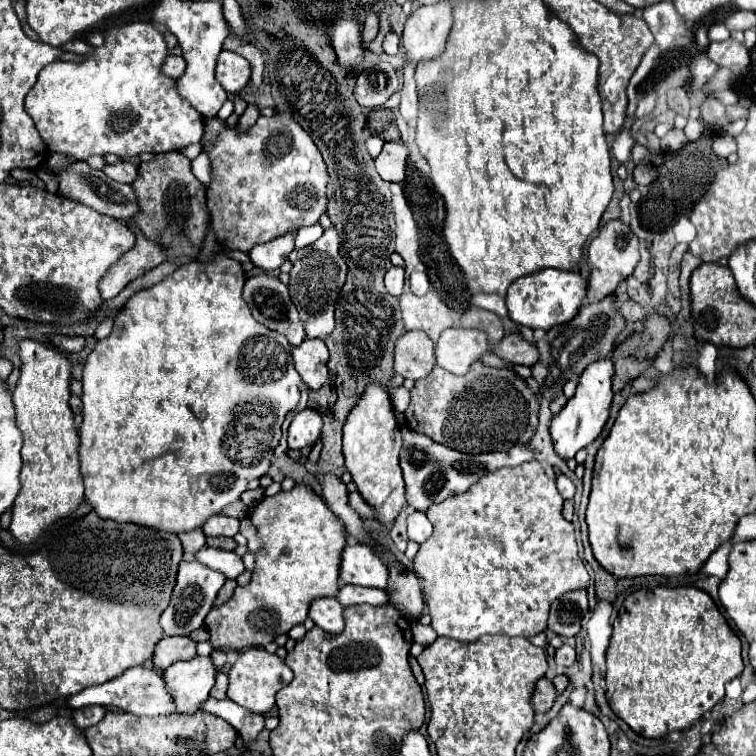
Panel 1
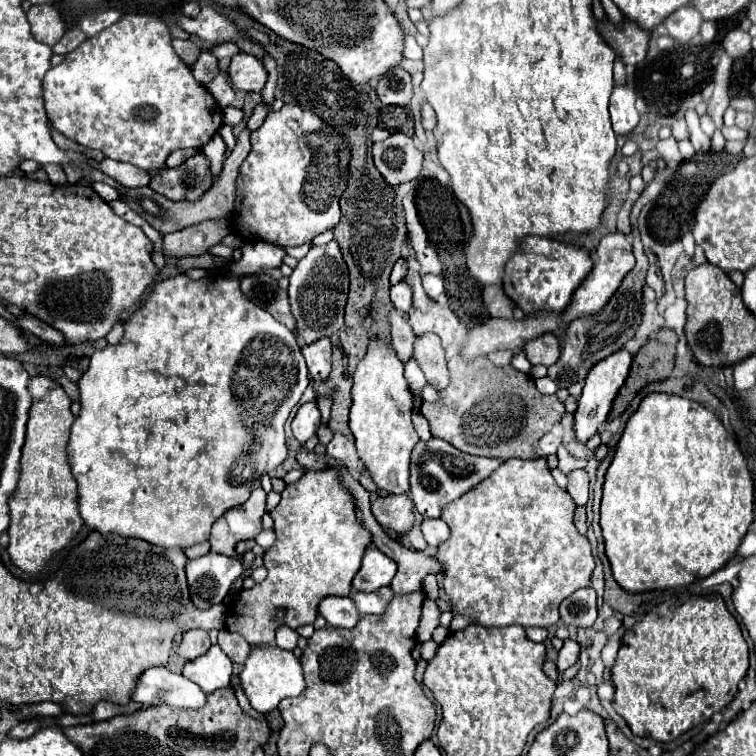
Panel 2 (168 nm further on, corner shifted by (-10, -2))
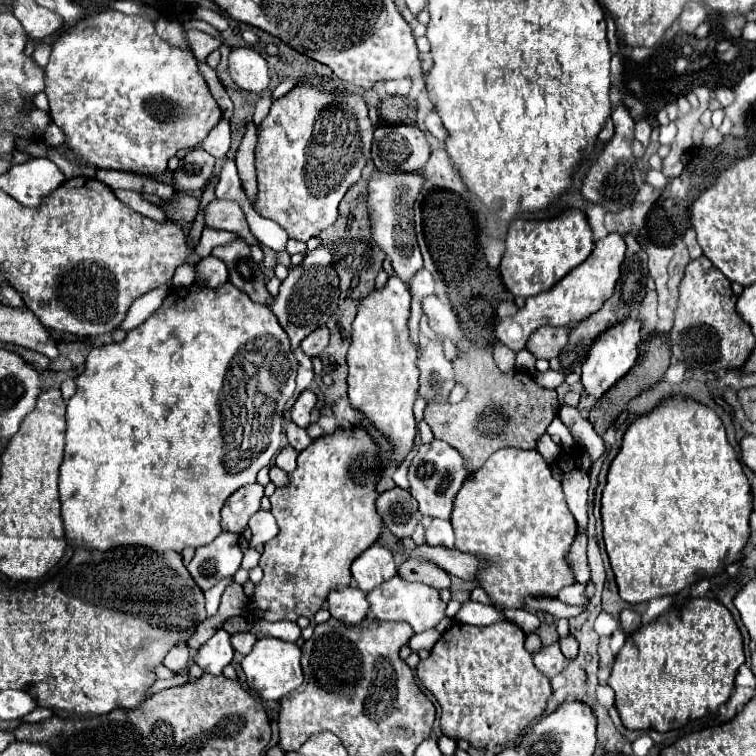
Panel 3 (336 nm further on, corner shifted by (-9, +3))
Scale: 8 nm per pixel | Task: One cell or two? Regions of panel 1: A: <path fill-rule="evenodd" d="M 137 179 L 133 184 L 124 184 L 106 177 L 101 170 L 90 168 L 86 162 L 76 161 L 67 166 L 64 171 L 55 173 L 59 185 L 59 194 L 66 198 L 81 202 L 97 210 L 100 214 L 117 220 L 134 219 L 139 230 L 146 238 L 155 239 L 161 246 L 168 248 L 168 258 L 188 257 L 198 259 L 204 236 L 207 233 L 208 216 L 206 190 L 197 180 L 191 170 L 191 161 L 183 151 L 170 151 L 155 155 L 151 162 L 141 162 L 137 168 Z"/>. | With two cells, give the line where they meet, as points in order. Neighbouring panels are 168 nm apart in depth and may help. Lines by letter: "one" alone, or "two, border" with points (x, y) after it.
A: two, border (132, 185), (139, 207), (134, 218)

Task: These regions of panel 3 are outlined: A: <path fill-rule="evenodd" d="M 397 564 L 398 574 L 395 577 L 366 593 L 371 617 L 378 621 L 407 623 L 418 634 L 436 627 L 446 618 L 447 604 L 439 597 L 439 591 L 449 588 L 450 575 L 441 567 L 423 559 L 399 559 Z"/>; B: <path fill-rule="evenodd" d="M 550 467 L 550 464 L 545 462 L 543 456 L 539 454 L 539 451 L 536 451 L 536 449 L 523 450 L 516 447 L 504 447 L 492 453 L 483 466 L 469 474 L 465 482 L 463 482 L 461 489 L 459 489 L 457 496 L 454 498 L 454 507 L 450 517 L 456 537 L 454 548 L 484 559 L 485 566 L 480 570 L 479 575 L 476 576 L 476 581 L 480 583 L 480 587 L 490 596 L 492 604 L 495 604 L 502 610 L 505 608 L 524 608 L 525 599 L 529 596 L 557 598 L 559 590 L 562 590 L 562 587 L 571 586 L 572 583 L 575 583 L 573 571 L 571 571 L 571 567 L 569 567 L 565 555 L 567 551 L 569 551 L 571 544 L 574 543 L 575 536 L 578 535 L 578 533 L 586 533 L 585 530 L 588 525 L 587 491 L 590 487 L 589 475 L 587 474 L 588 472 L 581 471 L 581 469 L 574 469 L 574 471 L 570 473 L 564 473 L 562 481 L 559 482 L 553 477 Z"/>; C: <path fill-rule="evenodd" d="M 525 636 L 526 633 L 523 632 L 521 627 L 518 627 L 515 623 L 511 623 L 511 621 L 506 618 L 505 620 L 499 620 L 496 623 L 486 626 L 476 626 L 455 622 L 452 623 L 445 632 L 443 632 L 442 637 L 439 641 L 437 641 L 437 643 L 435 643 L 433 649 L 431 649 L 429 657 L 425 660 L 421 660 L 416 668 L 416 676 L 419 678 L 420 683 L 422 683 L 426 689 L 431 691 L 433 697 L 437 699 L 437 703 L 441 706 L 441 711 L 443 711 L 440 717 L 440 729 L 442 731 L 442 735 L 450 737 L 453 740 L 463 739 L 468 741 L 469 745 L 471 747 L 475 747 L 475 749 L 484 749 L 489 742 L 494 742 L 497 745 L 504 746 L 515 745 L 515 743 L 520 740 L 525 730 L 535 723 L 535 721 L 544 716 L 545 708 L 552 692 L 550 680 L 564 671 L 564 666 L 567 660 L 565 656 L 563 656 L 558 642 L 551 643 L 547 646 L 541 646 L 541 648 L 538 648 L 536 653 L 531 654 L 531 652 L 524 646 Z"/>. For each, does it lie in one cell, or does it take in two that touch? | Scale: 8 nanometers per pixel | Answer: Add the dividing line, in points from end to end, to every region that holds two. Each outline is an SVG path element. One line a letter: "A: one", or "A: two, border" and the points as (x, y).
A: two, border (398, 573), (402, 578), (410, 581), (419, 580), (424, 584), (429, 584), (438, 591)
B: two, border (560, 482), (566, 505), (572, 514), (578, 532)
C: two, border (532, 654), (533, 665), (549, 680)

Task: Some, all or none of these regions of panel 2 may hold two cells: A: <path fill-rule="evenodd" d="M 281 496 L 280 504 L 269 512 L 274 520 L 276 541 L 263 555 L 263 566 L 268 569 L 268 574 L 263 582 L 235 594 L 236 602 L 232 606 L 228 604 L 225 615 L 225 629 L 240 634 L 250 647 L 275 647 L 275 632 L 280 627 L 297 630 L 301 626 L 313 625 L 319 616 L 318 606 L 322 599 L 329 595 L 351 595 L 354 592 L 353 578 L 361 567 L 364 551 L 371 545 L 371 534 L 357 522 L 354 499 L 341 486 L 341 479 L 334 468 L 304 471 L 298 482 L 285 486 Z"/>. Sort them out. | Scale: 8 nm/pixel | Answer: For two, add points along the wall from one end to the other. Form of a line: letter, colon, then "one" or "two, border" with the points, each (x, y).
A: one

